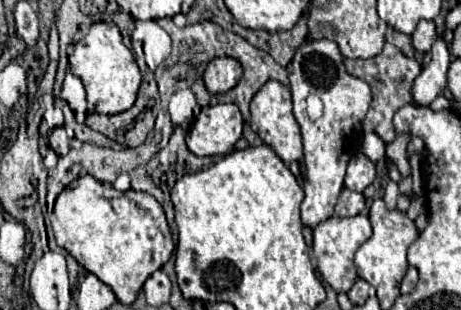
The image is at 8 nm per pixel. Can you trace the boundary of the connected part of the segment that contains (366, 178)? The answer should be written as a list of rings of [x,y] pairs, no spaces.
[[[357,153],[351,157],[349,167],[347,167],[347,175],[345,175],[345,187],[353,189],[353,191],[363,191],[367,185],[371,185],[375,181],[375,163],[363,155]]]

